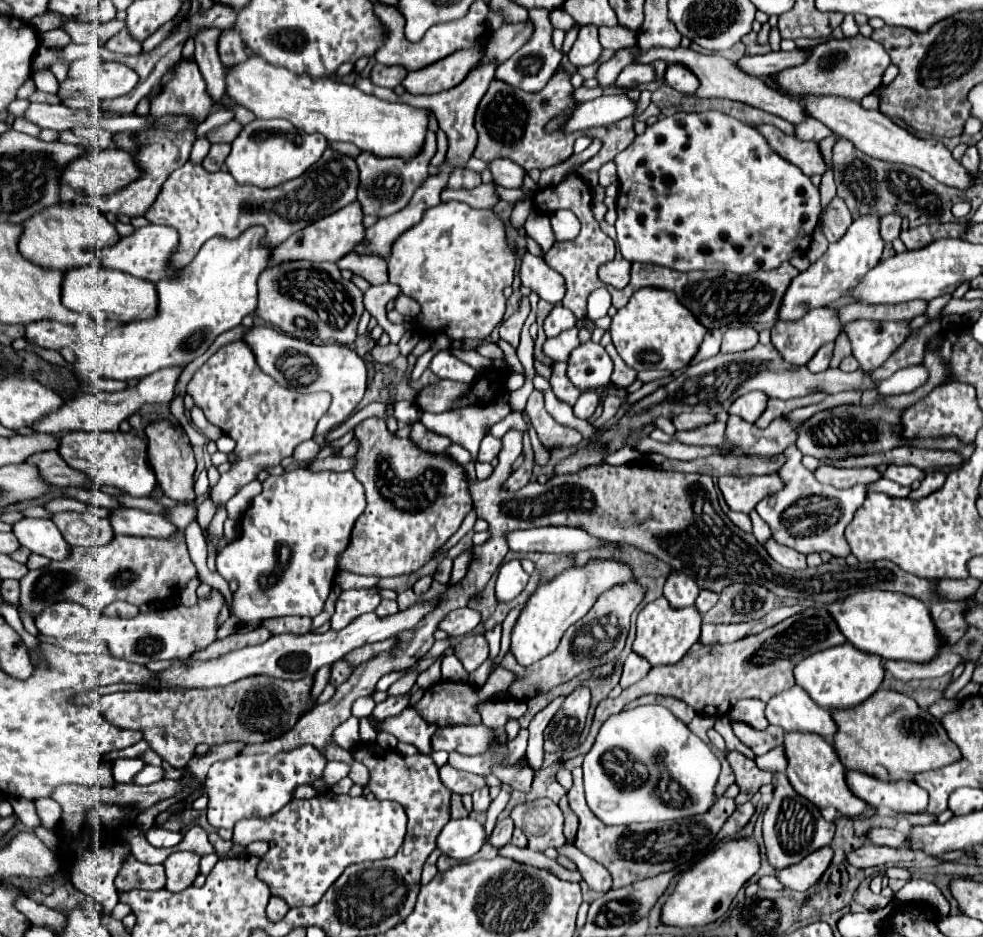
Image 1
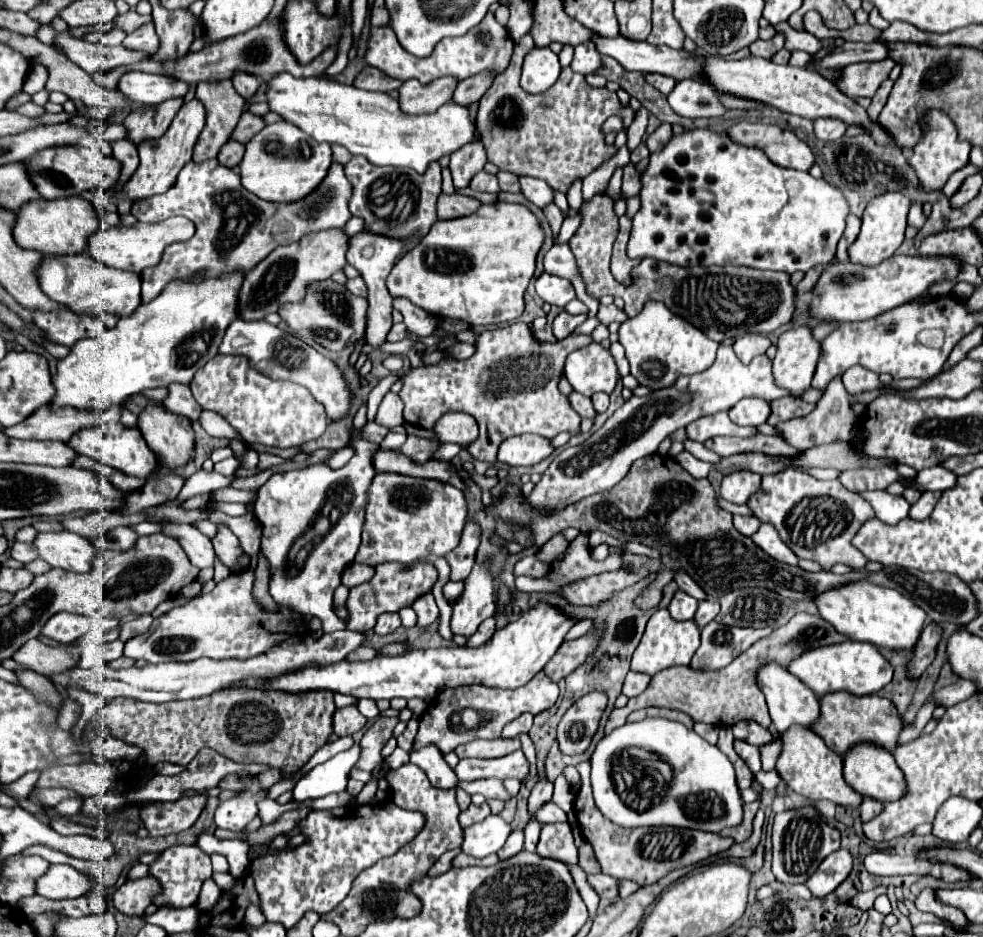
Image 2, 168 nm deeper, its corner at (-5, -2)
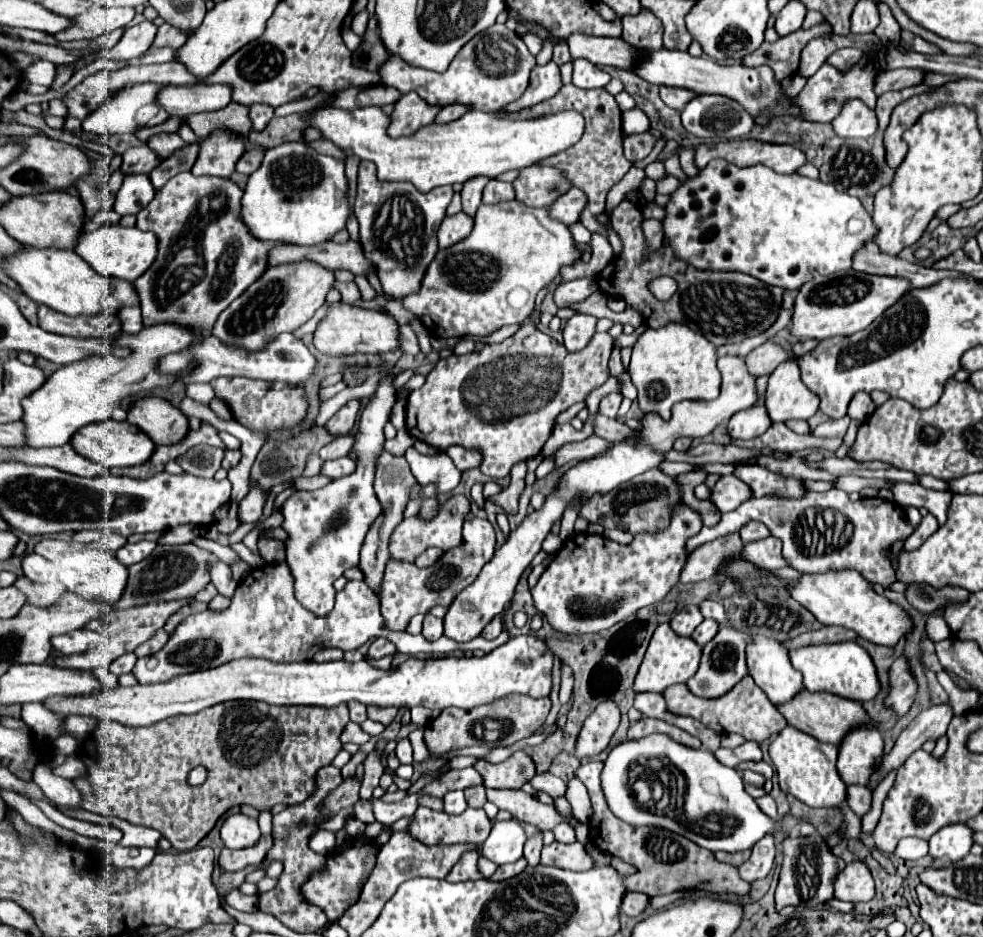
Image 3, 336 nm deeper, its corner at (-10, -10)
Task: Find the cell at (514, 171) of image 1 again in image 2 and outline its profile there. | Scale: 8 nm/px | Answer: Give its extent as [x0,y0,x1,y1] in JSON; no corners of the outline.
[522,177,554,209]

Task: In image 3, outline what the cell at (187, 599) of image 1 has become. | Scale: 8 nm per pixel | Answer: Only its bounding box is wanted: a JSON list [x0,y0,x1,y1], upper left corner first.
[211,561,237,597]

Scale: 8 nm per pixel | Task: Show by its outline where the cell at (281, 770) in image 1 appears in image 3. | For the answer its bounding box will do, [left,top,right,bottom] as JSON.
[221,815,261,849]

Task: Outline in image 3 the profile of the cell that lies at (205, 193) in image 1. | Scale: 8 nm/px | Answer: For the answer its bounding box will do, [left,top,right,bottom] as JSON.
[133,171,279,337]

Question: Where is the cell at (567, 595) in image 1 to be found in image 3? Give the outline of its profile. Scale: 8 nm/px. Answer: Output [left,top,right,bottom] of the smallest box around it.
[43,635,553,727]

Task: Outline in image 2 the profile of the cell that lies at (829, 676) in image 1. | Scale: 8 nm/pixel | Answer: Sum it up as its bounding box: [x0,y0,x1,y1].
[788,639,892,695]

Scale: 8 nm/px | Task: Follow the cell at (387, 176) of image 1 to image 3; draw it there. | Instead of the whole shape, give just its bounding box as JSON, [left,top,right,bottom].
[355,161,453,299]

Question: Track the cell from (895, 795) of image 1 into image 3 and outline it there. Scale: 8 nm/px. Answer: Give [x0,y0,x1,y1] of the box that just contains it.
[837,727,883,787]

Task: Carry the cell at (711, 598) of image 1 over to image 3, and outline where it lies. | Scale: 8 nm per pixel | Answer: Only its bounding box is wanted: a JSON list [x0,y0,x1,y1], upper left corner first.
[693,619,719,647]

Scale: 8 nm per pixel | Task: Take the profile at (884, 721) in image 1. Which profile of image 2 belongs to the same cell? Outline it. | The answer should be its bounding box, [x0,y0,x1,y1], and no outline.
[812,693,904,755]

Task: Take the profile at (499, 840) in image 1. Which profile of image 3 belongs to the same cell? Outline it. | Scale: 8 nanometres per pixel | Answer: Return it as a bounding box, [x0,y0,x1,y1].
[491,857,527,881]

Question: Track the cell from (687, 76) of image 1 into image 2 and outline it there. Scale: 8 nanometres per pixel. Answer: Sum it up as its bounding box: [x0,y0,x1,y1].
[668,79,726,119]

